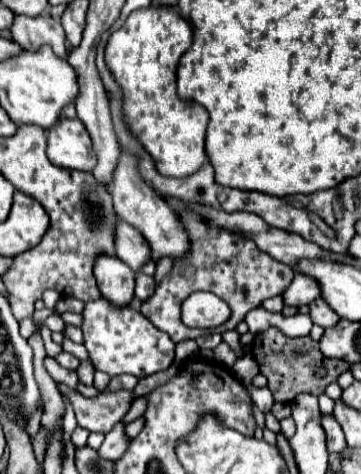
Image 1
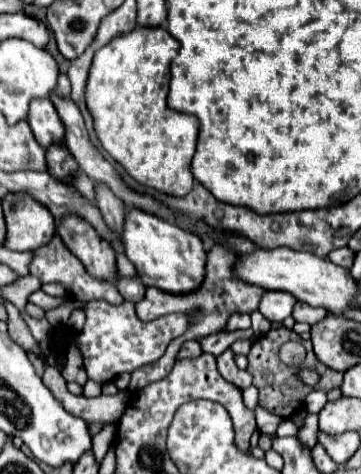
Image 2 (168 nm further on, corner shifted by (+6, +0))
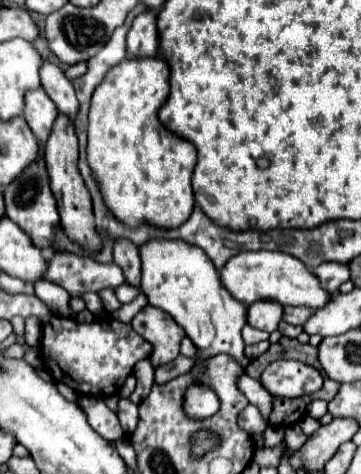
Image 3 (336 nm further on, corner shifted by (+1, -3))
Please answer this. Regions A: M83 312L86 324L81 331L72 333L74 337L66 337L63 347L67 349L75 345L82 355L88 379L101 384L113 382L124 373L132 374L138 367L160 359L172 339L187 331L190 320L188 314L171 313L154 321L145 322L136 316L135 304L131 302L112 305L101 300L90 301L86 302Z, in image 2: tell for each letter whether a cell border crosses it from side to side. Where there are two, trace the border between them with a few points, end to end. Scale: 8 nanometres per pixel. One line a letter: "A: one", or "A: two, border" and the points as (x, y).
A: one

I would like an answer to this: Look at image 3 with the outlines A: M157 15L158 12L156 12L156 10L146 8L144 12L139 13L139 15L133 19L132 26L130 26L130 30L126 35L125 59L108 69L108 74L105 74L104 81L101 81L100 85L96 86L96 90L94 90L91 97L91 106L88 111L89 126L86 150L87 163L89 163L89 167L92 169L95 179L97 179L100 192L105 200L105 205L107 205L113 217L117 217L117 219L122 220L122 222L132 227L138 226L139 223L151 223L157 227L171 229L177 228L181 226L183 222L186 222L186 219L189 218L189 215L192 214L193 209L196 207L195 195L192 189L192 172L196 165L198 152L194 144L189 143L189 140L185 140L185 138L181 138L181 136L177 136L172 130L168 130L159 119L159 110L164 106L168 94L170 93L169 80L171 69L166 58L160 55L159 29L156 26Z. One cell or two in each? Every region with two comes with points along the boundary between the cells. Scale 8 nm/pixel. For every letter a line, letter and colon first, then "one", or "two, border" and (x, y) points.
A: two, border (159, 53), (157, 52), (152, 56), (125, 57)

